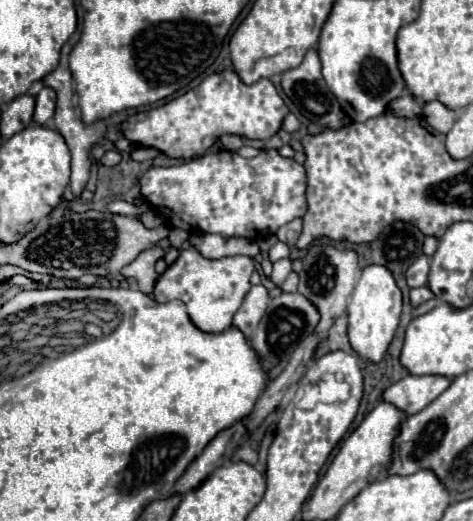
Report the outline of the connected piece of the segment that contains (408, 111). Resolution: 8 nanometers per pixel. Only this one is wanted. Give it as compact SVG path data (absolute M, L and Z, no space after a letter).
M406 91L400 99L394 99L394 101L388 105L388 113L400 115L400 117L420 117L420 115L422 115L422 107L420 107L420 103Z

